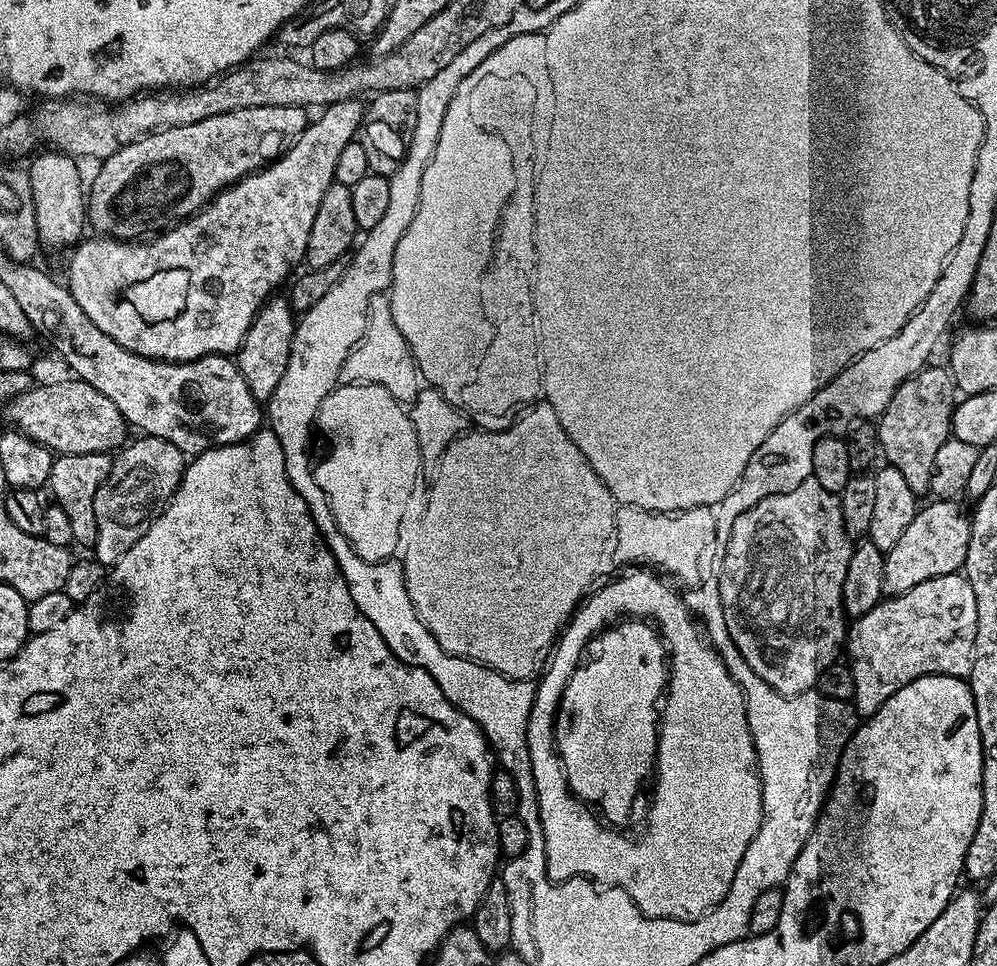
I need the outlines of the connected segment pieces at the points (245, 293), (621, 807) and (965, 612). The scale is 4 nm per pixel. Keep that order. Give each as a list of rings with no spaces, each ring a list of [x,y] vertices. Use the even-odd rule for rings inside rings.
[[[360,98],[327,105],[317,115],[321,116],[317,120],[315,117],[309,123],[308,127],[304,129],[304,133],[292,143],[290,150],[284,155],[261,168],[260,171],[252,173],[251,176],[236,181],[235,184],[230,185],[217,196],[213,196],[211,201],[194,215],[186,217],[178,224],[173,224],[170,228],[163,229],[159,234],[153,235],[143,242],[111,238],[81,239],[80,243],[71,249],[70,255],[72,257],[68,260],[66,287],[74,298],[74,302],[78,302],[78,306],[82,306],[82,310],[86,310],[86,318],[90,318],[90,322],[94,322],[94,326],[98,326],[98,330],[102,330],[102,334],[110,334],[110,338],[114,338],[114,342],[118,342],[118,346],[151,360],[167,360],[170,364],[181,364],[203,356],[228,356],[236,353],[240,349],[242,338],[246,338],[246,330],[250,330],[254,318],[260,313],[260,307],[272,299],[274,293],[279,289],[276,287],[280,283],[283,285],[293,275],[292,264],[301,263],[304,260],[304,251],[310,238],[310,226],[314,226],[314,214],[318,214],[318,205],[322,202],[322,194],[326,194],[326,190],[334,183],[334,165],[338,163],[338,157],[342,154],[342,146],[357,139],[358,129],[364,123],[365,107],[365,101]]]
[[[604,631],[588,645],[586,656],[587,659],[576,665],[576,669],[572,671],[571,678],[568,679],[567,684],[564,685],[558,696],[558,711],[554,716],[554,727],[558,732],[558,750],[562,758],[564,773],[568,779],[568,789],[576,795],[576,799],[583,800],[589,806],[595,806],[598,809],[599,815],[609,825],[624,826],[620,824],[627,822],[628,815],[632,812],[632,803],[635,802],[636,795],[639,794],[640,787],[644,784],[644,779],[647,776],[649,779],[654,772],[656,737],[658,735],[658,705],[661,703],[662,697],[666,692],[670,656],[666,651],[664,641],[660,638],[659,632],[654,633],[652,636],[607,636]]]
[[[963,574],[930,578],[914,586],[914,590],[906,590],[906,594],[901,596],[889,596],[874,606],[874,610],[855,617],[846,632],[846,660],[854,674],[851,703],[857,713],[864,718],[874,715],[890,697],[902,690],[902,686],[923,676],[971,677],[977,622],[978,606],[974,602],[974,590]]]

